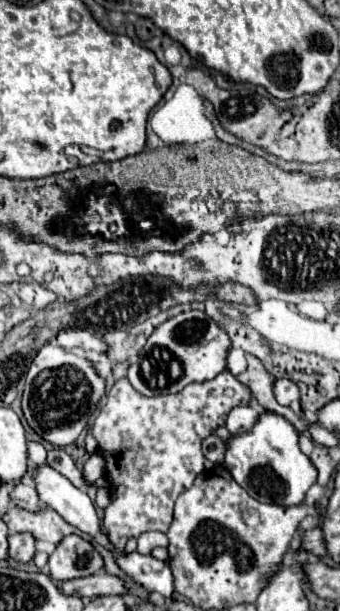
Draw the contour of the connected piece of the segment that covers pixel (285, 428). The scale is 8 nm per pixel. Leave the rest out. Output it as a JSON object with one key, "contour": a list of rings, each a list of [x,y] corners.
{"contour":[[[276,413],[262,415],[250,433],[234,435],[228,441],[224,467],[250,497],[260,503],[278,503],[284,507],[304,503],[308,489],[318,479],[318,469],[298,445],[298,431]]]}

